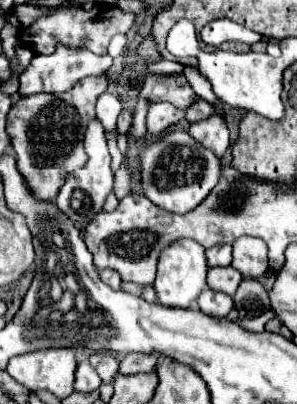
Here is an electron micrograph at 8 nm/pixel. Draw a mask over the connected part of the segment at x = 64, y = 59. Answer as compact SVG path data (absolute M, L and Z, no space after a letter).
M58 45L54 53L50 55L34 55L34 59L30 61L30 67L26 67L26 71L20 75L20 95L34 95L40 91L48 91L48 93L62 93L72 89L80 79L88 77L88 75L104 75L112 65L112 57L110 55L94 55L92 51L80 47L80 49L70 49L66 45Z

